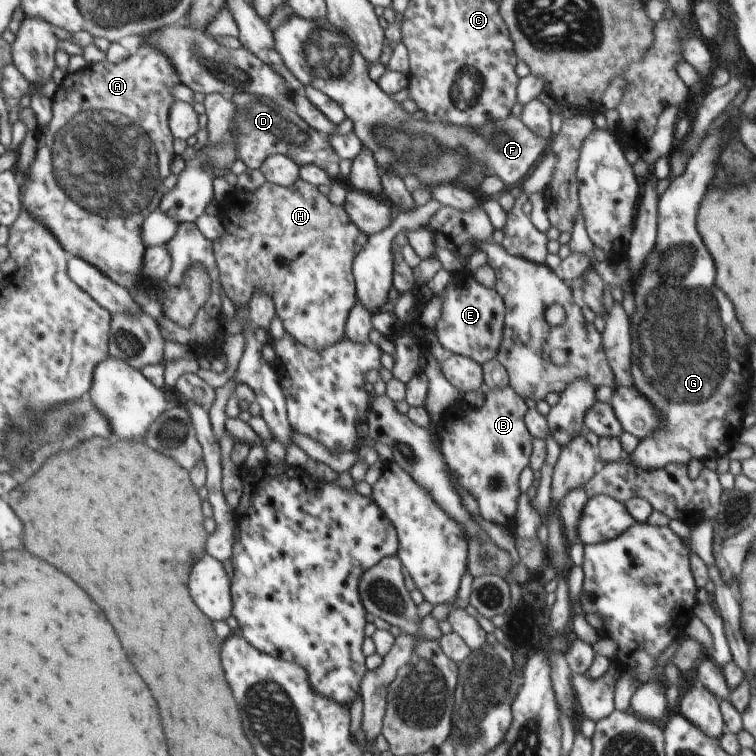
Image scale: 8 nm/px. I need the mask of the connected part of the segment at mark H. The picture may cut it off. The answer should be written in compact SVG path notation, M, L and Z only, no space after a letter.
M302 179L289 187L266 181L258 190L236 189L227 194L218 203L218 217L224 234L213 241L213 251L221 286L236 307L248 307L255 290L263 290L272 297L285 332L300 344L321 351L346 338L345 324L357 301L352 263L368 242L368 235L350 220L342 205L330 203L317 186Z

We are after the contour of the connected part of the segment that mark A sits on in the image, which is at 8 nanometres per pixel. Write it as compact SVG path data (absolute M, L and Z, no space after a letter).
M144 44L140 45L138 52L123 60L119 64L113 65L105 58L102 62L87 65L83 70L74 74L68 74L63 78L63 82L58 85L51 107L53 115L51 122L47 124L47 129L41 130L39 135L39 146L37 155L22 176L21 206L28 211L28 214L41 222L62 245L62 248L69 256L83 258L86 262L96 265L103 273L106 273L114 282L130 290L139 287L145 279L141 276L143 267L143 256L146 247L143 245L141 226L144 219L158 208L158 204L164 193L168 191L164 187L164 179L170 176L170 164L174 160L175 153L172 142L174 136L169 127L170 105L175 98L170 94L170 88L180 83L176 69L172 66L171 60L158 52L154 47Z

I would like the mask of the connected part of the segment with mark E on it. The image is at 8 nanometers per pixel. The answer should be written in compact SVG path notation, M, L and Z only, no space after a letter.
M466 268L461 271L454 271L452 275L454 278L450 279L439 295L440 300L442 300L442 309L434 332L438 336L440 344L446 350L450 350L454 355L467 356L478 364L483 365L485 362L494 359L502 347L506 310L503 296L499 293L497 287L490 288L480 284L475 279L475 275L471 274Z

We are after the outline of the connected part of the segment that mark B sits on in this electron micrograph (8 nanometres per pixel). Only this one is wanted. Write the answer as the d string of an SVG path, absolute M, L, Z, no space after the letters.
M512 387L490 389L485 394L485 402L481 408L468 410L462 420L454 418L450 413L446 413L444 421L436 427L445 464L453 472L458 482L476 498L482 518L496 524L502 524L508 530L512 528L522 493L519 487L519 478L523 468L529 466L533 451L532 441L534 438L525 423L528 409L524 399L518 396Z

